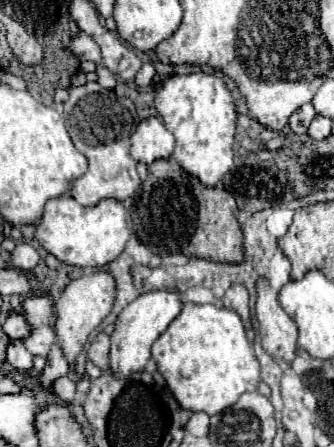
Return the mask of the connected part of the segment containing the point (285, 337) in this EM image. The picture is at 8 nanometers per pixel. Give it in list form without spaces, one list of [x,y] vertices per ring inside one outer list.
[[[260,279],[256,285],[256,319],[260,325],[262,347],[272,357],[290,363],[296,355],[298,329],[278,303],[278,291],[270,287],[268,279]]]

